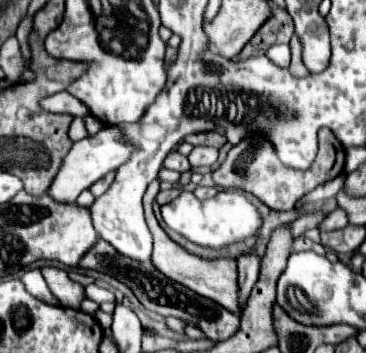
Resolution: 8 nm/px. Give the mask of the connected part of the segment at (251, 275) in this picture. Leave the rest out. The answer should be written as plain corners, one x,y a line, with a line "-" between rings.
244,252
238,258
238,274
240,274
240,306
244,308
252,286
258,280
260,270
260,256
256,252

